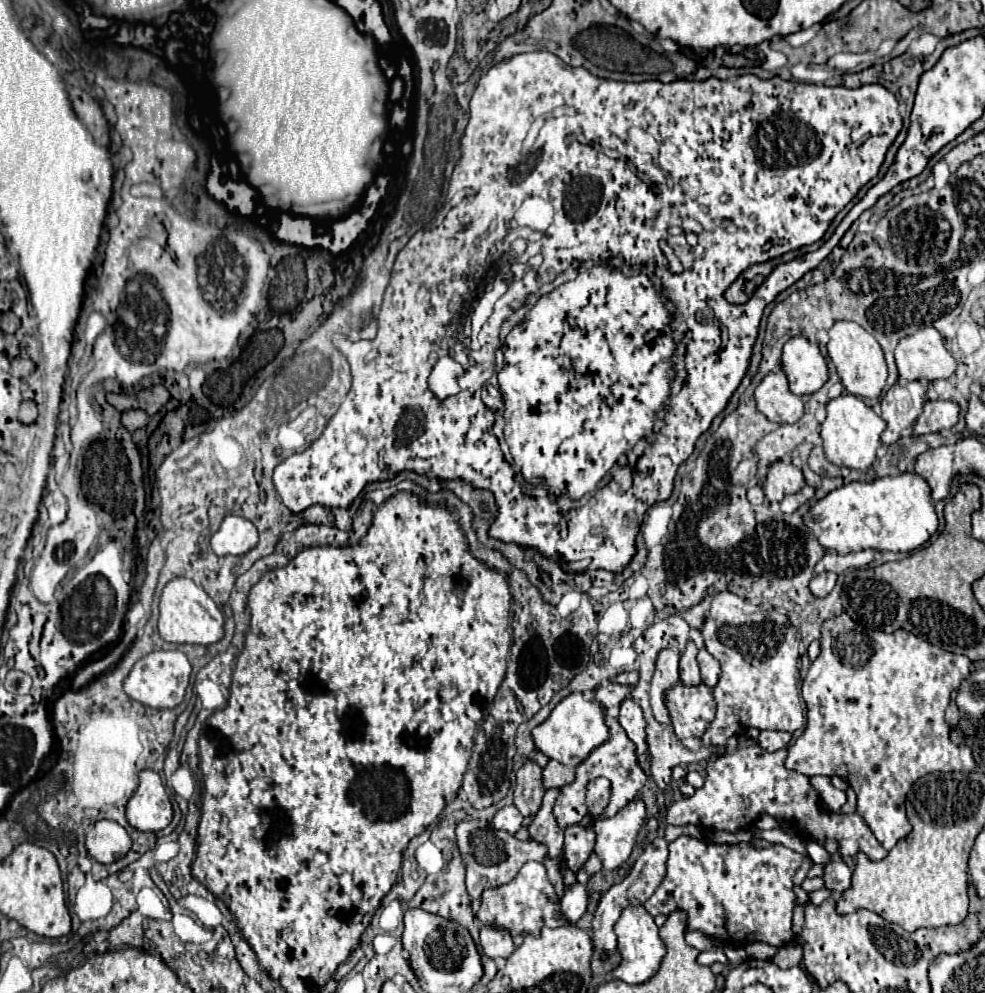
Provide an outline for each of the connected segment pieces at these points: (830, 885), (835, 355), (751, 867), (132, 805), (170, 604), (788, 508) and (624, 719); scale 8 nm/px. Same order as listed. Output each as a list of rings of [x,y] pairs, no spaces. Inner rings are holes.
[[[830,861],[824,867],[824,875],[822,877],[824,877],[824,887],[828,891],[842,895],[844,891],[850,889],[852,871],[850,871],[850,867],[844,861]]]
[[[836,321],[834,327],[828,331],[828,335],[830,335],[828,355],[830,355],[832,363],[836,365],[836,371],[842,379],[842,385],[846,387],[846,391],[856,397],[878,399],[886,385],[888,369],[886,369],[882,347],[878,345],[876,337],[852,321]]]
[[[678,837],[668,845],[668,849],[670,855],[666,863],[666,875],[656,893],[644,903],[652,917],[660,913],[670,915],[672,911],[682,909],[688,913],[688,929],[702,929],[702,933],[708,937],[714,937],[730,947],[734,947],[734,943],[746,945],[754,941],[784,947],[794,941],[792,918],[796,896],[792,878],[800,867],[798,853],[782,845],[772,845],[770,849],[754,849],[752,845],[714,845],[690,837]]]
[[[140,771],[140,785],[126,805],[126,819],[138,831],[160,831],[174,817],[170,797],[154,771]]]
[[[172,579],[160,597],[160,619],[158,619],[160,637],[174,645],[214,645],[224,637],[224,615],[218,605],[208,597],[208,593],[198,587],[192,579]]]
[[[796,493],[796,495],[786,497],[786,499],[780,503],[780,509],[782,509],[784,513],[794,513],[794,511],[798,511],[804,503],[808,503],[808,497],[806,497],[804,493]]]
[[[626,699],[620,705],[620,717],[618,717],[618,721],[624,727],[624,731],[630,737],[630,741],[636,745],[636,755],[646,753],[648,751],[648,743],[646,743],[646,721],[644,721],[642,709],[632,699]]]

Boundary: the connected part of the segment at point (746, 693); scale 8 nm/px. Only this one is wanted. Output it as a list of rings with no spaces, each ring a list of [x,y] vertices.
[[[722,591],[712,599],[712,609],[704,621],[702,633],[708,653],[714,659],[718,659],[722,667],[722,677],[718,685],[712,689],[714,699],[718,703],[716,719],[712,721],[710,729],[700,737],[702,745],[706,745],[706,741],[710,741],[710,745],[726,745],[726,739],[730,739],[744,727],[756,727],[760,731],[778,729],[778,731],[794,733],[805,724],[806,718],[802,711],[798,689],[800,673],[796,667],[800,658],[798,653],[800,633],[790,625],[790,621],[784,615],[780,615],[774,609],[770,611],[762,609],[760,605],[754,605],[730,591]]]

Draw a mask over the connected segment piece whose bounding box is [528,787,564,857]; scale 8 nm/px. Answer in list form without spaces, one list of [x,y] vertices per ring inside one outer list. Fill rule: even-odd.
[[[556,787],[546,791],[542,807],[534,815],[534,819],[528,827],[529,835],[534,841],[548,845],[550,857],[560,857],[562,855],[562,843],[564,843],[564,831],[558,827],[558,823],[554,819],[554,813],[552,813],[556,797],[558,797]]]

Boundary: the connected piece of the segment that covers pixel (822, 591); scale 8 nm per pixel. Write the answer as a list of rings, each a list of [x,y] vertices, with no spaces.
[[[830,571],[830,573],[820,573],[816,575],[812,581],[810,581],[810,589],[816,597],[826,597],[836,585],[836,575]]]

